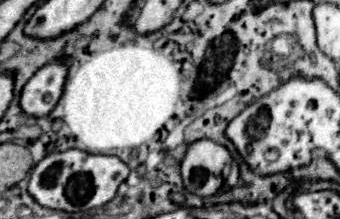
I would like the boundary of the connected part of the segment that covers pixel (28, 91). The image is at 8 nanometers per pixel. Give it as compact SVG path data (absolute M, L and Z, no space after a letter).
M60 61L36 71L20 93L20 109L30 117L46 117L58 103L68 67Z

